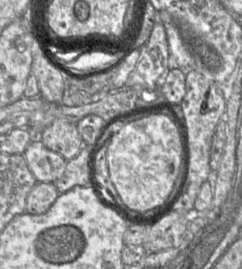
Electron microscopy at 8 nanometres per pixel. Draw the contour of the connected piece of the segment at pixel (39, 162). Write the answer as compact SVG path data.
M32 134L23 155L37 182L54 183L63 176L68 162L60 154L46 148L40 141L40 134L38 137Z

